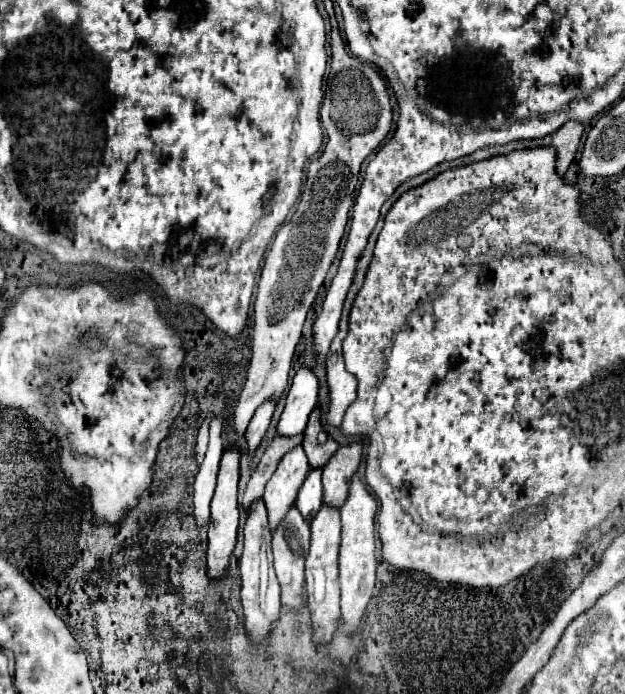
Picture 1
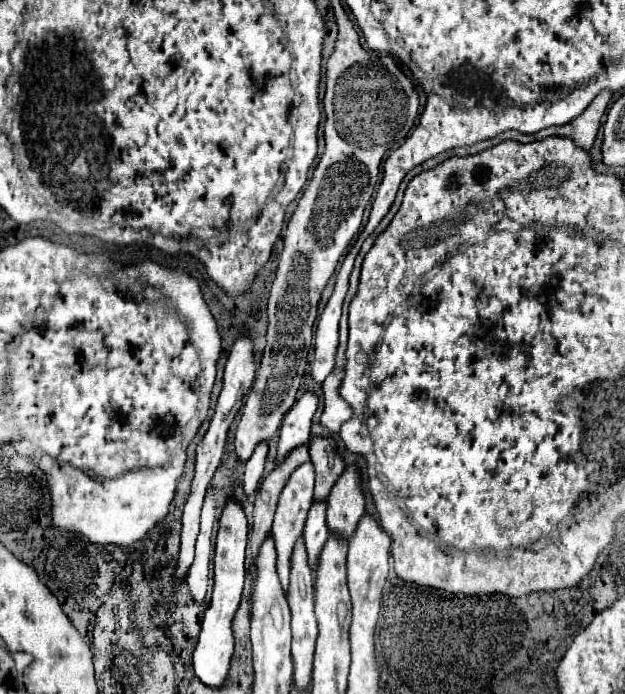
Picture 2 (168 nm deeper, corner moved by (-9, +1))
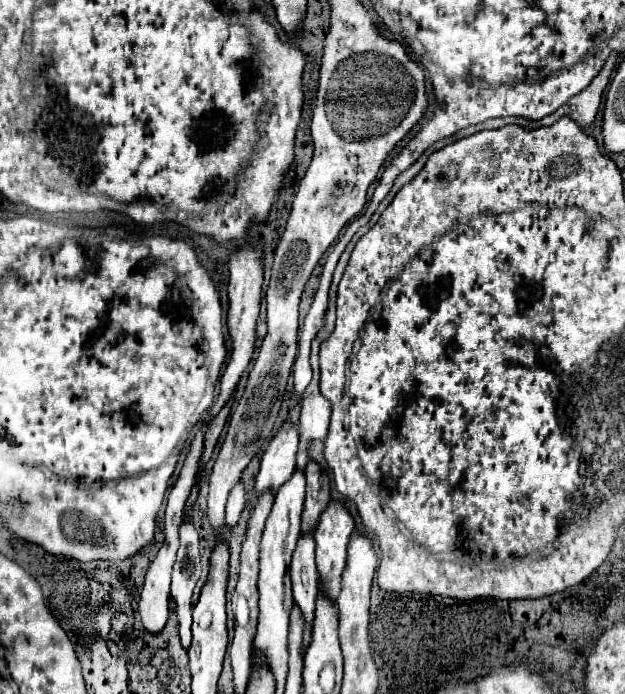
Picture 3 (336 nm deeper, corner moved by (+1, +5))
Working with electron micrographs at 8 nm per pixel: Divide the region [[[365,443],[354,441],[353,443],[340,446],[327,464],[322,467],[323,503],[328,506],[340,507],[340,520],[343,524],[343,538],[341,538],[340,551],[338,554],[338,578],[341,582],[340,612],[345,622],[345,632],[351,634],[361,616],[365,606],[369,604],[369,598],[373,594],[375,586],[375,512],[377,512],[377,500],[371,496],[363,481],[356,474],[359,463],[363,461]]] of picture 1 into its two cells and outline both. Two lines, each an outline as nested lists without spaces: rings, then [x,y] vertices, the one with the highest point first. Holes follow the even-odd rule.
[[[354,441],[340,446],[322,467],[323,503],[341,507],[347,499],[352,476],[363,461],[365,443]]]
[[[357,474],[352,476],[347,499],[340,507],[340,520],[343,524],[343,534],[341,534],[343,538],[341,538],[338,554],[338,578],[341,582],[340,615],[343,616],[347,634],[351,634],[357,628],[357,624],[363,616],[363,610],[369,604],[369,598],[371,598],[373,586],[375,586],[375,570],[377,570],[375,538],[373,538],[373,532],[375,532],[373,518],[377,512],[377,500],[371,496],[370,491],[366,486],[363,486],[363,481],[359,478]]]

